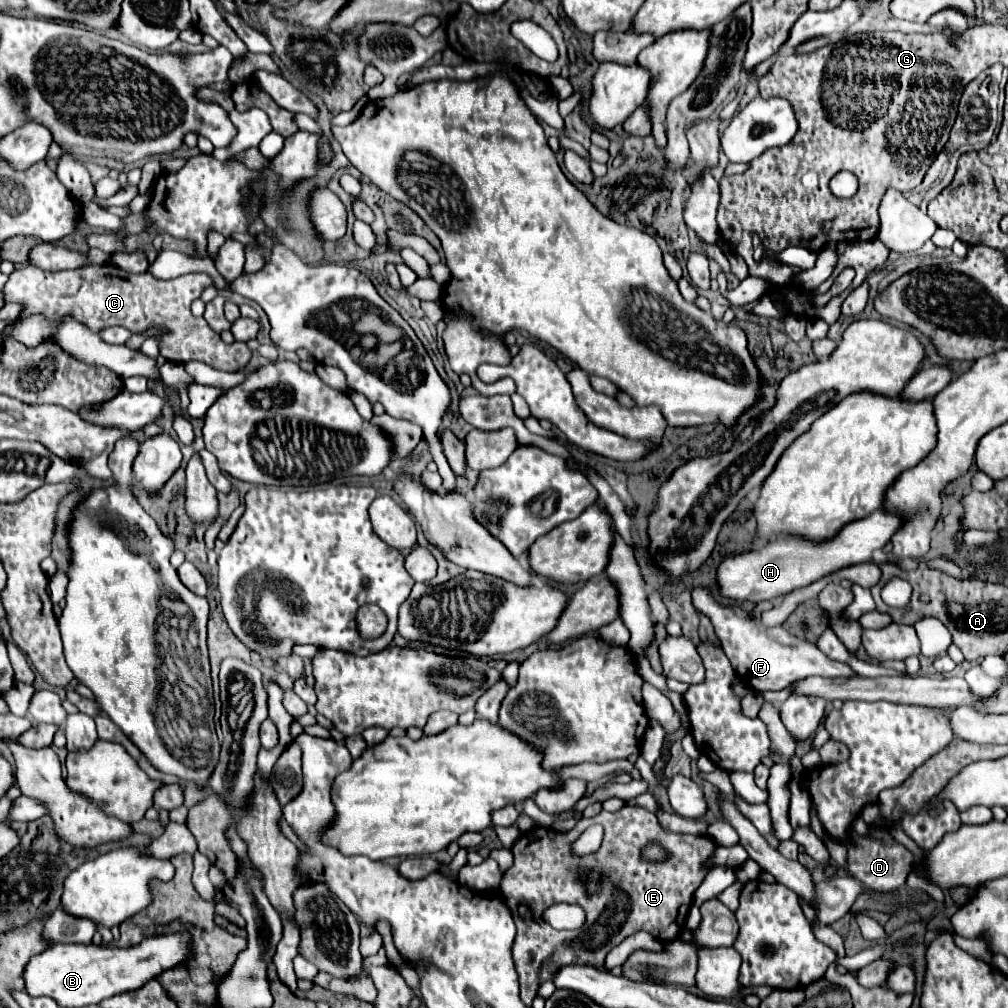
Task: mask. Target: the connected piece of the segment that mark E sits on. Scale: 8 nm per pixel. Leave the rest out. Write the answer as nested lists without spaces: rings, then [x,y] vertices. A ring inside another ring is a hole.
[[[626,805],[616,813],[602,811],[596,817],[580,819],[568,833],[546,827],[534,827],[522,833],[512,847],[514,865],[504,873],[500,883],[504,905],[510,909],[518,927],[514,941],[514,963],[520,975],[522,1001],[532,1007],[538,987],[544,981],[552,981],[554,975],[566,965],[604,965],[606,955],[638,931],[646,931],[662,943],[678,939],[692,905],[692,895],[708,873],[704,863],[714,853],[714,847],[716,843],[708,837],[662,829],[656,815],[638,805]],[[590,825],[604,827],[602,845],[598,851],[578,857],[572,853],[572,843]],[[650,843],[666,849],[666,861],[646,863],[640,857],[640,851]],[[568,865],[604,865],[604,869],[608,869],[612,877],[620,877],[620,881],[616,881],[616,885],[608,885],[600,897],[584,897],[584,889],[568,877]],[[556,903],[580,905],[586,913],[586,923],[574,931],[556,931],[542,919],[544,909]]]

